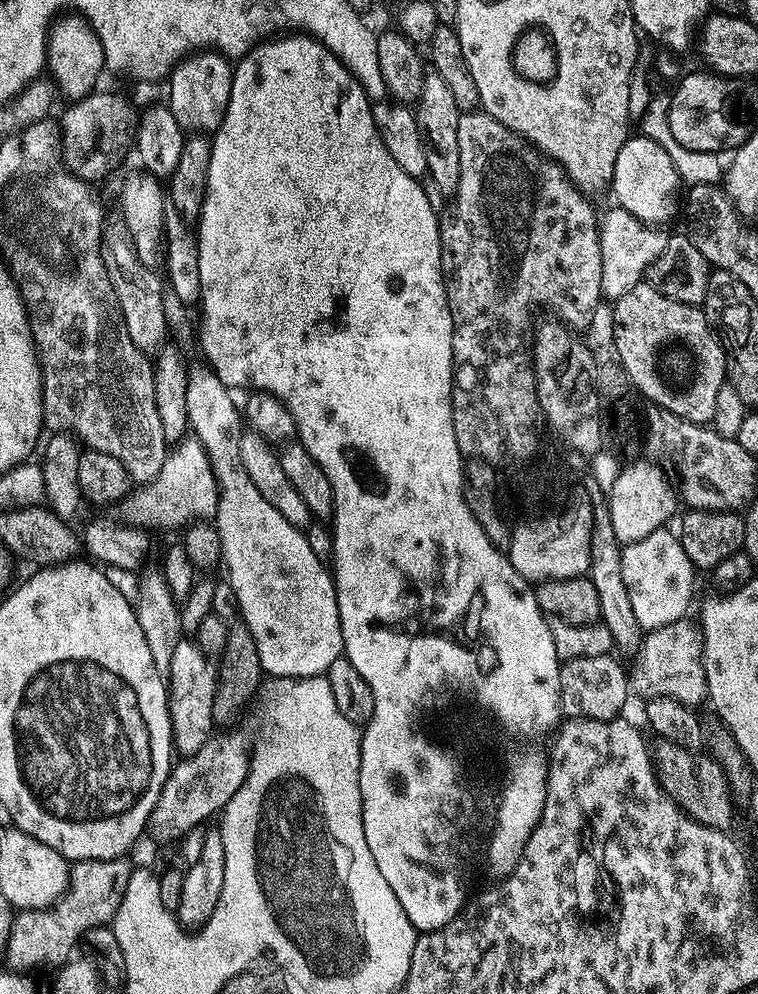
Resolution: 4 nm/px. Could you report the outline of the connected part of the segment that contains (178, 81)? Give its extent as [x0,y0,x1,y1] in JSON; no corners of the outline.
[166,50,233,134]

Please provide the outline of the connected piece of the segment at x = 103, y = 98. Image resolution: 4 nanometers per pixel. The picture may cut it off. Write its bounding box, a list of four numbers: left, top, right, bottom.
[58,91,128,182]

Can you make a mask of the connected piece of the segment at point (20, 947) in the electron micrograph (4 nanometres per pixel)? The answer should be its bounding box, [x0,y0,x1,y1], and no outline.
[7,860,133,974]

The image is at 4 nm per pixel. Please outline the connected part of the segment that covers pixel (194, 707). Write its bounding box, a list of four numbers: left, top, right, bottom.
[166,638,218,757]

